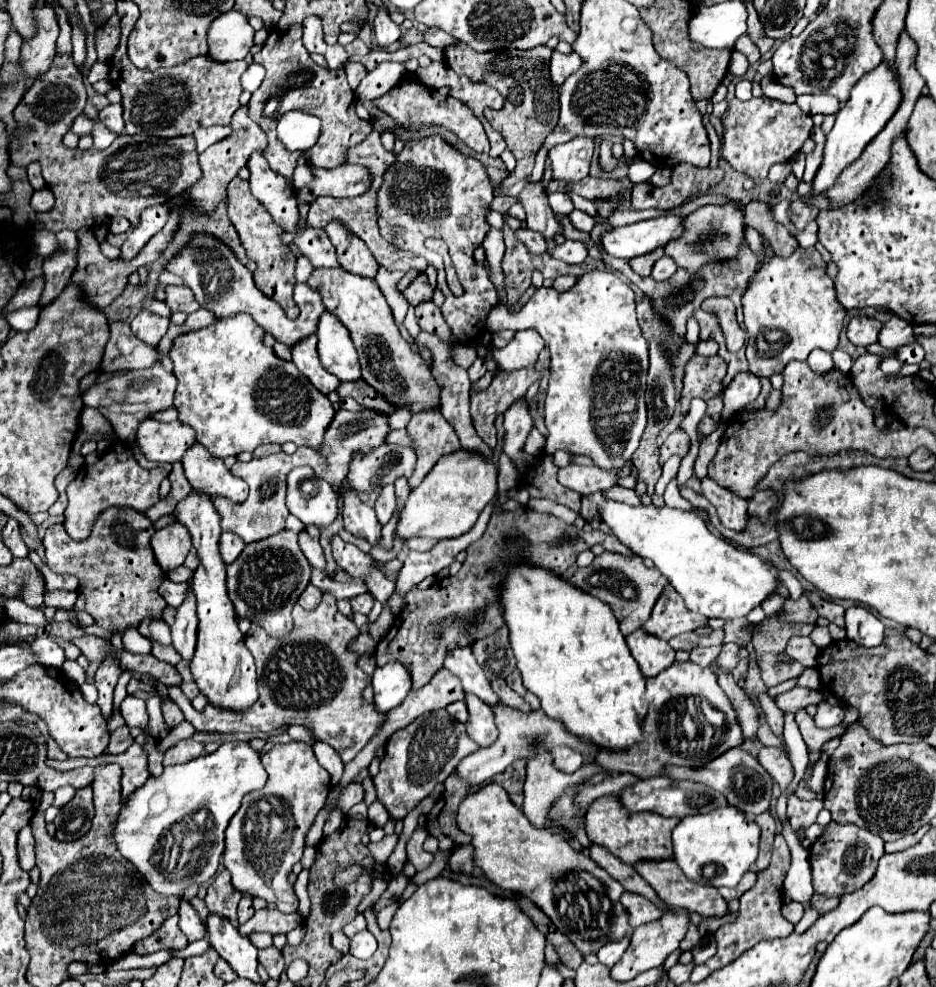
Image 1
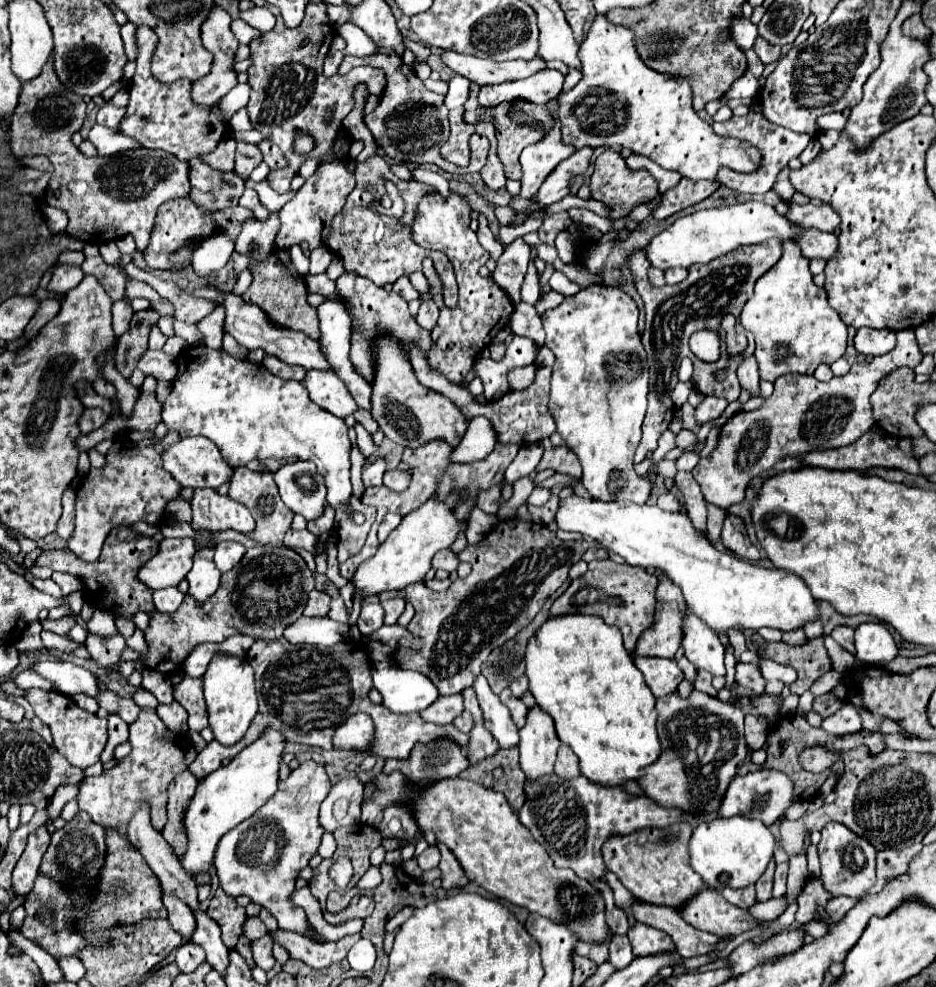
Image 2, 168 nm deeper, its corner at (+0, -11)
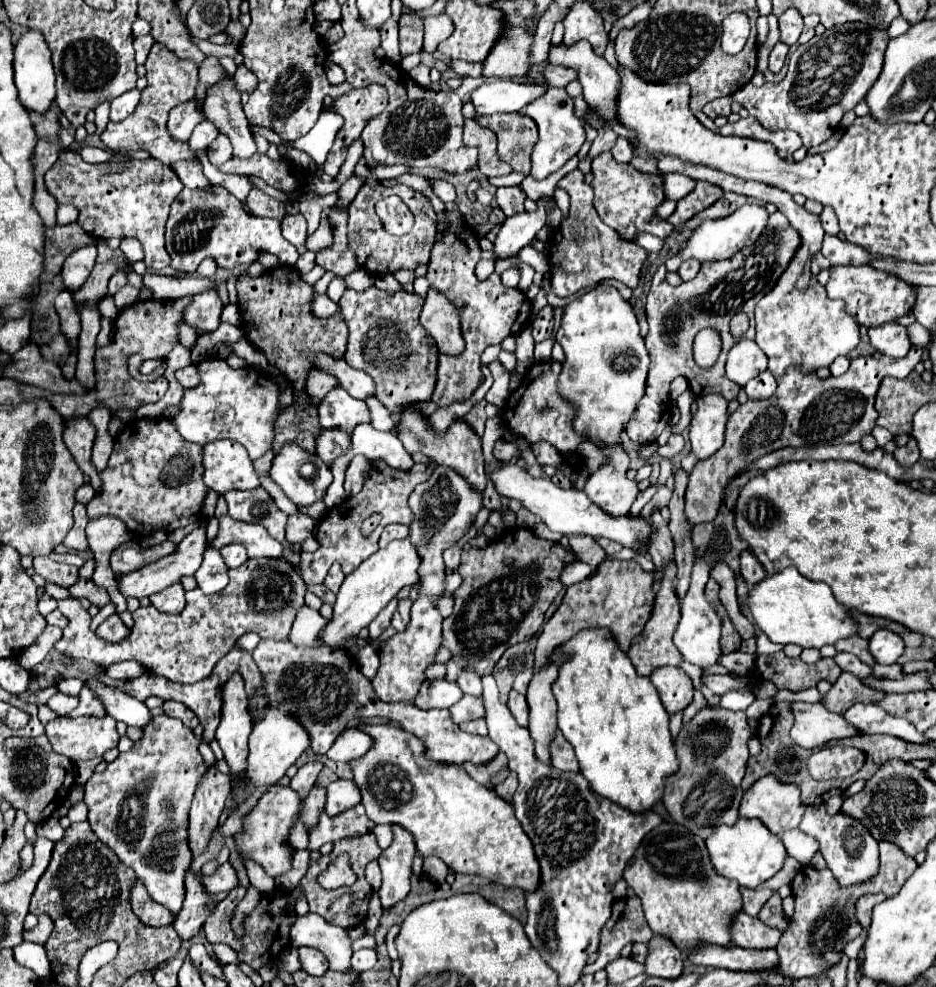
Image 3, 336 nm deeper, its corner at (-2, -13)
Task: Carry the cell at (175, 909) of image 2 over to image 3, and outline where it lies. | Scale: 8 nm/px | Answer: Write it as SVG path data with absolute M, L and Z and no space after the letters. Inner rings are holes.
M156 716L152 718L142 732L142 738L134 742L134 746L120 754L114 762L108 764L108 768L100 774L94 774L86 782L86 796L84 804L88 806L88 822L96 836L106 842L118 858L126 866L130 866L138 878L142 878L148 894L168 908L174 916L178 916L184 900L184 872L190 862L190 848L188 848L188 810L190 810L190 798L194 794L194 786L198 784L198 778L206 772L204 758L198 752L198 740L192 730L184 728L182 722L170 716ZM146 784L146 792L138 792L138 786ZM132 802L140 802L142 810L138 816L132 812Z

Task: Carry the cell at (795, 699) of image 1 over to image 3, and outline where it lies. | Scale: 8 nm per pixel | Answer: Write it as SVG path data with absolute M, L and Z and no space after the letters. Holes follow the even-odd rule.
M842 672L838 682L822 698L822 704L830 712L844 714L852 704L856 704L856 702L876 702L878 698L882 698L882 694L884 692L880 692L880 690L872 690L872 688L864 686L860 682L860 678L848 674L848 672Z

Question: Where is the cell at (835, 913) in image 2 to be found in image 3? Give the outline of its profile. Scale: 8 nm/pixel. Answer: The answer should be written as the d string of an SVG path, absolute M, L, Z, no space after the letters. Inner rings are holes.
M868 894L868 896L858 898L858 902L856 902L856 920L858 920L858 924L860 924L864 930L870 926L872 908L874 908L878 902L882 902L882 900L886 900L884 894Z

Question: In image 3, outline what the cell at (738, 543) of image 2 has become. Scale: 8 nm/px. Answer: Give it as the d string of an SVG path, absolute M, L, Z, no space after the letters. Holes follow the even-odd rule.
M744 550L740 554L740 574L746 578L748 588L750 588L754 582L758 582L766 576L766 570L758 562L758 558L754 554L750 554L750 550Z

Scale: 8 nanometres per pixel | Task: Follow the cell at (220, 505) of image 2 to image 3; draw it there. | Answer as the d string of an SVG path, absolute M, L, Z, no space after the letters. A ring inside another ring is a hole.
M224 514L224 516L218 516L218 526L220 526L218 534L212 542L208 542L208 548L220 550L226 544L238 542L238 544L246 546L250 558L282 556L282 544L276 542L274 538L270 538L270 534L258 524L240 522L240 520L234 520L230 514Z

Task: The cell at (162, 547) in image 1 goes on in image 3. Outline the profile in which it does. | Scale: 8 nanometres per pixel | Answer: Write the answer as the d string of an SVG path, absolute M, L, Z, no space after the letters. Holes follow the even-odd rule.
M196 528L192 534L188 534L172 554L152 562L152 564L146 564L144 568L140 570L134 570L130 574L124 574L122 580L120 580L120 592L124 596L134 596L134 598L144 598L144 596L150 596L154 592L160 592L168 586L172 586L174 582L180 582L184 576L192 576L200 564L202 564L202 554L204 554L204 548L206 548L206 528Z

